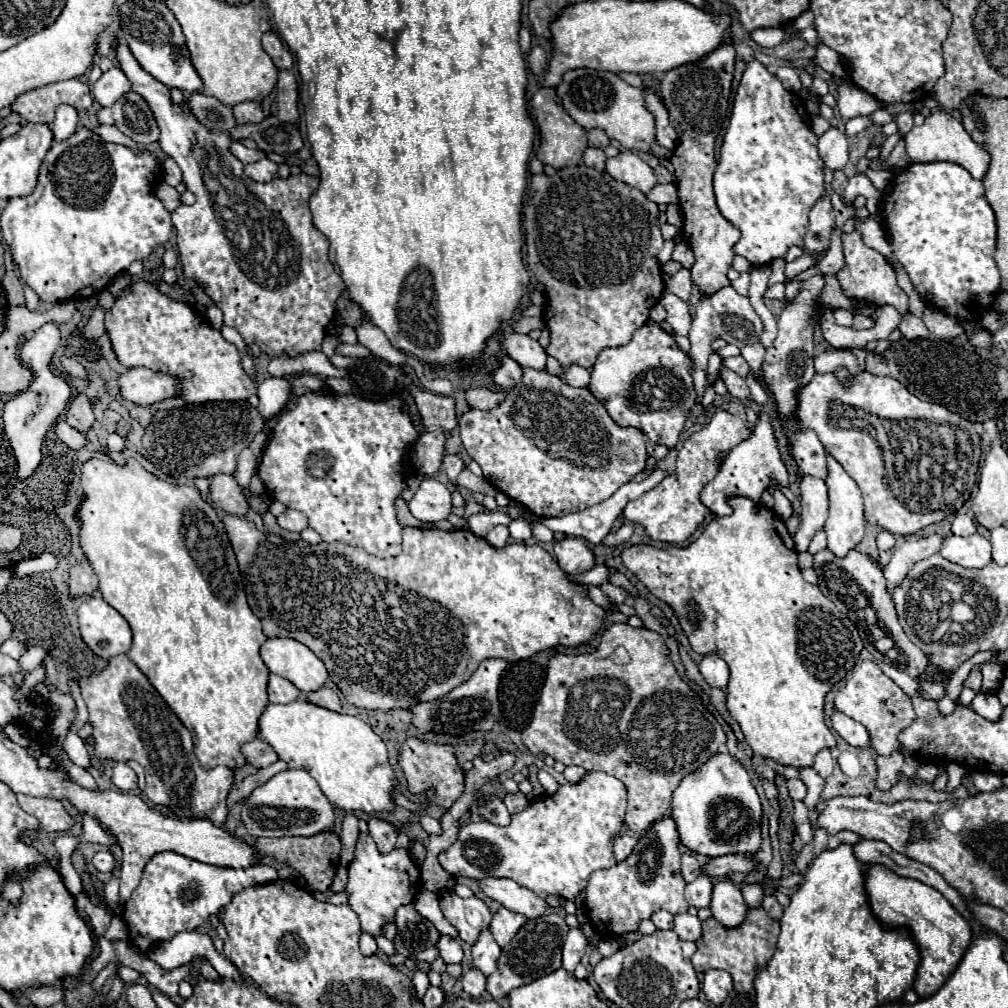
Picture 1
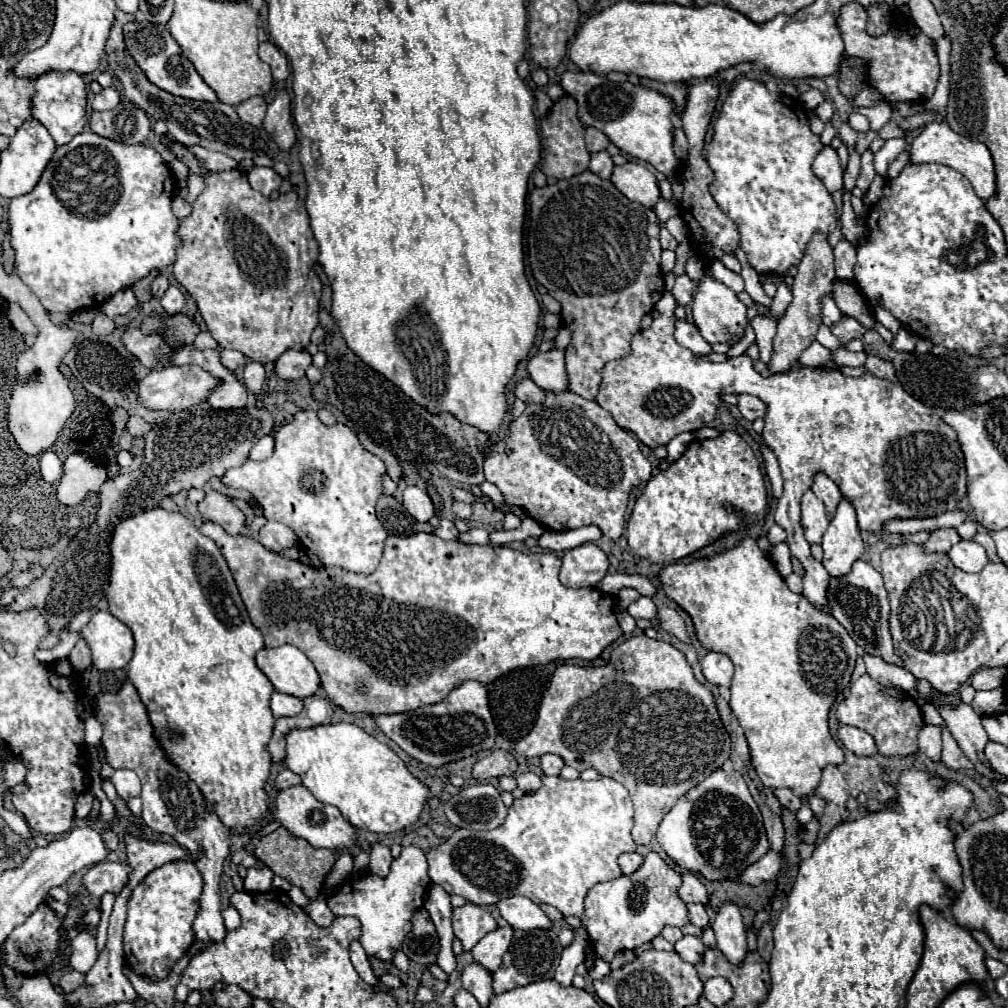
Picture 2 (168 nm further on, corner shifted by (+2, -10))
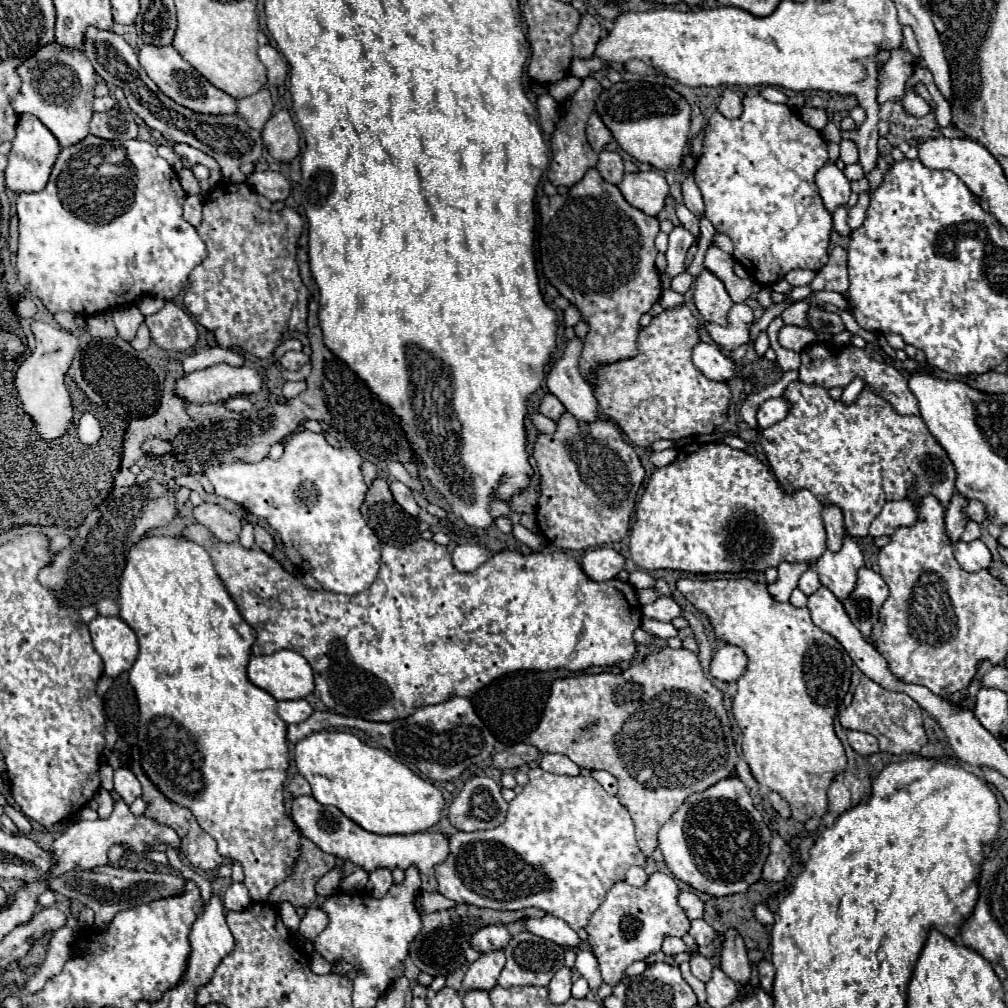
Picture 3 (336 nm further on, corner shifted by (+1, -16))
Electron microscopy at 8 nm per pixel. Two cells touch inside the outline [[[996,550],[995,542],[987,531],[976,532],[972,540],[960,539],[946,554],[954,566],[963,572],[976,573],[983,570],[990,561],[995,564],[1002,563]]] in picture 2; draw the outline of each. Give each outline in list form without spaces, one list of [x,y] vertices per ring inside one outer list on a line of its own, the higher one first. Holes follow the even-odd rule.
[[[988,531],[983,533],[976,532],[972,540],[985,548],[985,553],[987,553],[987,559],[989,559],[989,561],[994,562],[995,564],[1002,563],[1002,560],[998,557],[996,552],[995,542]]]
[[[960,539],[946,554],[954,566],[967,573],[980,572],[990,562],[985,548],[973,540]]]

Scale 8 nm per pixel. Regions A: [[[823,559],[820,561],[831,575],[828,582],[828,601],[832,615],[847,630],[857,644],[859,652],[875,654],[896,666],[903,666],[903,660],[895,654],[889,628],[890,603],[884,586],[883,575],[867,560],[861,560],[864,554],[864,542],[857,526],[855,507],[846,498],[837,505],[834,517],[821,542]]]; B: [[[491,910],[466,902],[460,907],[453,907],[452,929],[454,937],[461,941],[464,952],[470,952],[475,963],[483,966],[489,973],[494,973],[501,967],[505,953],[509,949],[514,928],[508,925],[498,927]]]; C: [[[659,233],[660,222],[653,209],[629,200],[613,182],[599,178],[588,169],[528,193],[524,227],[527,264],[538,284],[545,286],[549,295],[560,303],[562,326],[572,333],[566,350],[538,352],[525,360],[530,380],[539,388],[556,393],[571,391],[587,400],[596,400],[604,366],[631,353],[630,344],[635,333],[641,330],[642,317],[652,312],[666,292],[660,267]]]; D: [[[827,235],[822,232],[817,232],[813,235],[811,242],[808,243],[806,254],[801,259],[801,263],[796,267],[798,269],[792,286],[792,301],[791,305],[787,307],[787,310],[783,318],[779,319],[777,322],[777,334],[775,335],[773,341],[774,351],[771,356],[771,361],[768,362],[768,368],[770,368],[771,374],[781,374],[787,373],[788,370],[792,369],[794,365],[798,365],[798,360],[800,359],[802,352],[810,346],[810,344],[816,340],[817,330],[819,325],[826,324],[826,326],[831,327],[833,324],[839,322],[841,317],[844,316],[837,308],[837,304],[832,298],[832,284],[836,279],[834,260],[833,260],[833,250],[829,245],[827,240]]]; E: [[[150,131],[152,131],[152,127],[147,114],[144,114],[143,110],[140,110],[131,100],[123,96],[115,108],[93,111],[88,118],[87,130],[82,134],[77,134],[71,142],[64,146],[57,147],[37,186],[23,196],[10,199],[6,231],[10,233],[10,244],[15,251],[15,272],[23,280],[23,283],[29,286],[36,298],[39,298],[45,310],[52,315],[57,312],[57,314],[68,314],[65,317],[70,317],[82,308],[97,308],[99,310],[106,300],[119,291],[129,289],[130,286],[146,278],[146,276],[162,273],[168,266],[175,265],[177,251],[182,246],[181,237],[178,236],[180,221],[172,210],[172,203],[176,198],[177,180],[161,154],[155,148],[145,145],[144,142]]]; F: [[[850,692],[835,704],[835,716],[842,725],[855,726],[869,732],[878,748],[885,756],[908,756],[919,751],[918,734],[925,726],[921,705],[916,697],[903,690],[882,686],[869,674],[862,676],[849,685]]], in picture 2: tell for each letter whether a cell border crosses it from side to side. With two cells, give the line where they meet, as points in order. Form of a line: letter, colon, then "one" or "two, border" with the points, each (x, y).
A: two, border (859, 559), (851, 565), (851, 569), (845, 575), (831, 577)
B: two, border (497, 927), (489, 931), (470, 951)
C: two, border (566, 350), (564, 352), (564, 363), (568, 390)
D: two, border (829, 293), (819, 299), (820, 319), (822, 322)
E: two, border (87, 130), (94, 131), (99, 135), (116, 141), (143, 143)
F: one

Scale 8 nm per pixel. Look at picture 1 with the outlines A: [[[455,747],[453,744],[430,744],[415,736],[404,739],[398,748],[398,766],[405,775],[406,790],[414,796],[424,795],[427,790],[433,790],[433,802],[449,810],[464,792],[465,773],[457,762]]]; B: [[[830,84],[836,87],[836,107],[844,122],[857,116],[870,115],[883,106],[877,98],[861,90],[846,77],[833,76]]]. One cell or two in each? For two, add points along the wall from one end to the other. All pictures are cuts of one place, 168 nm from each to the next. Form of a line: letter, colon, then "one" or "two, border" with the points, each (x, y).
A: one
B: one

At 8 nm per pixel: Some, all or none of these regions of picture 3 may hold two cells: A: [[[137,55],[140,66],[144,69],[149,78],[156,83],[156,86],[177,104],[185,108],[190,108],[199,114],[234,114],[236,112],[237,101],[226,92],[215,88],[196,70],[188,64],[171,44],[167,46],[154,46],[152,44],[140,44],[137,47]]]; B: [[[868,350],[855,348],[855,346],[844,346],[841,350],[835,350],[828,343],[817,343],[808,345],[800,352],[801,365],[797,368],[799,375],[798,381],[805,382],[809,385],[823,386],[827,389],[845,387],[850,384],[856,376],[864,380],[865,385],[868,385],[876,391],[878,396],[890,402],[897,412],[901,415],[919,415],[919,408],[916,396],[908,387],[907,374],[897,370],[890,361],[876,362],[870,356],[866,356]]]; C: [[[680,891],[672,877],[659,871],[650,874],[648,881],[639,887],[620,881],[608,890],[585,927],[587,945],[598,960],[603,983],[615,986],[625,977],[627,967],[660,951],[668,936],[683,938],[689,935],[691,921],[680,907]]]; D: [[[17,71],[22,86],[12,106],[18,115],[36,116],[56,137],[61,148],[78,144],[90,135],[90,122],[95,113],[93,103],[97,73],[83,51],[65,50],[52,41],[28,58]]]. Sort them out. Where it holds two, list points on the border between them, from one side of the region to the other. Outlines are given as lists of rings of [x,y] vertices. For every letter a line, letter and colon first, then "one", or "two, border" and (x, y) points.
A: one
B: one
C: one
D: one

